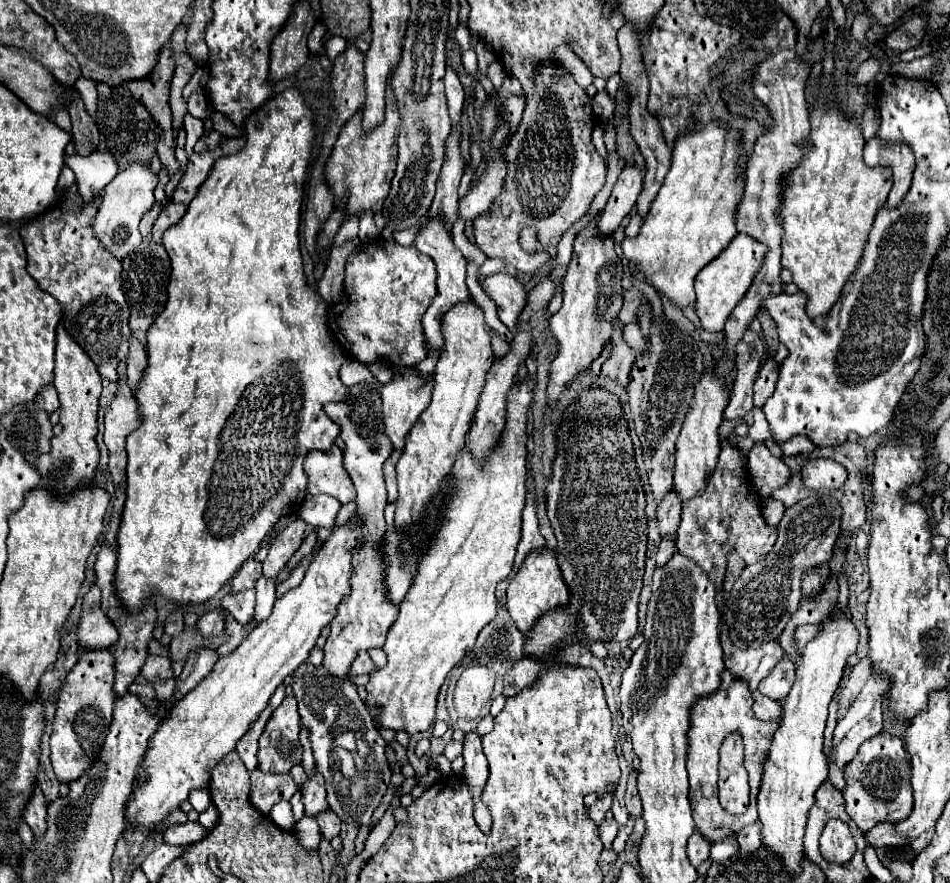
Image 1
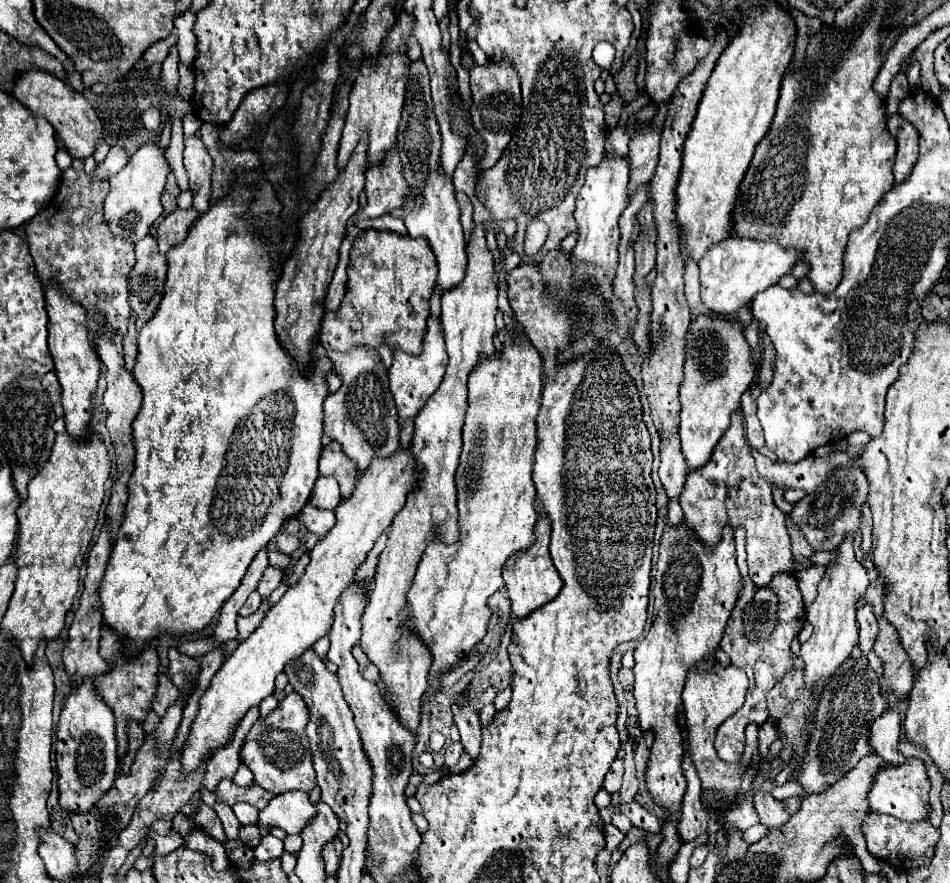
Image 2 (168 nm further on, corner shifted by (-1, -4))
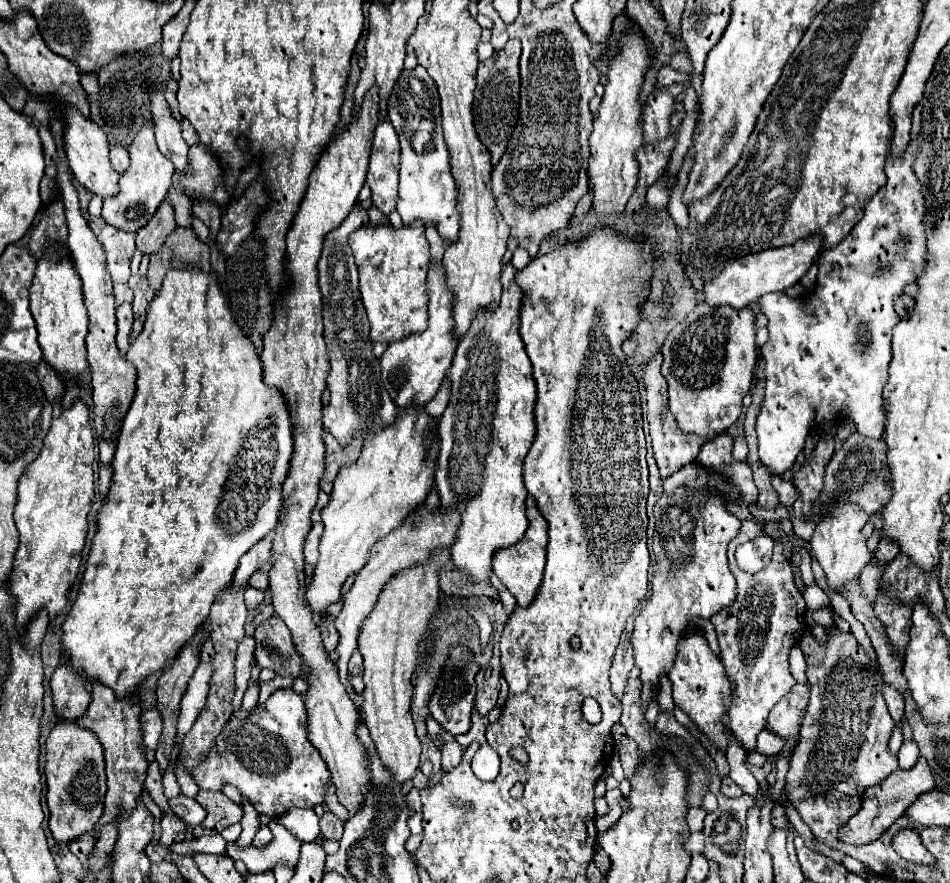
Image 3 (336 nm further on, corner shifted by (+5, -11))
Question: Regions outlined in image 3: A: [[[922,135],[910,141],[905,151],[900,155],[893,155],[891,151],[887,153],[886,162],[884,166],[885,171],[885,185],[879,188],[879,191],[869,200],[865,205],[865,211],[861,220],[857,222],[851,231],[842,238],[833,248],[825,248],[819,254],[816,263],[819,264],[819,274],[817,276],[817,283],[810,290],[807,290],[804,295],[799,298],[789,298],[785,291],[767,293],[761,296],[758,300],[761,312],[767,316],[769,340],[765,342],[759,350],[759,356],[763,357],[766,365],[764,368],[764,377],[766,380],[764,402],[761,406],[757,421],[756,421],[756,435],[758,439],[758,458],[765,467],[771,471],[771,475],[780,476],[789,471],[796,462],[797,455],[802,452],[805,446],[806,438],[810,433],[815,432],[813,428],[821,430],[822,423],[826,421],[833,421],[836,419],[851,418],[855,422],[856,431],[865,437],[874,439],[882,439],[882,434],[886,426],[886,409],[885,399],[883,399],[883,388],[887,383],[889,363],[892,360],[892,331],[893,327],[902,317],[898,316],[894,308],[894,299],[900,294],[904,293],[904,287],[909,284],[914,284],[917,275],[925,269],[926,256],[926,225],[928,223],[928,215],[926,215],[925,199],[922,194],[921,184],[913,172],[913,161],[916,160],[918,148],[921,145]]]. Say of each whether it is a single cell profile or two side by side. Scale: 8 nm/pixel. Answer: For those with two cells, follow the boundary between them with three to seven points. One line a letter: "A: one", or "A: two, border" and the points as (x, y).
A: one

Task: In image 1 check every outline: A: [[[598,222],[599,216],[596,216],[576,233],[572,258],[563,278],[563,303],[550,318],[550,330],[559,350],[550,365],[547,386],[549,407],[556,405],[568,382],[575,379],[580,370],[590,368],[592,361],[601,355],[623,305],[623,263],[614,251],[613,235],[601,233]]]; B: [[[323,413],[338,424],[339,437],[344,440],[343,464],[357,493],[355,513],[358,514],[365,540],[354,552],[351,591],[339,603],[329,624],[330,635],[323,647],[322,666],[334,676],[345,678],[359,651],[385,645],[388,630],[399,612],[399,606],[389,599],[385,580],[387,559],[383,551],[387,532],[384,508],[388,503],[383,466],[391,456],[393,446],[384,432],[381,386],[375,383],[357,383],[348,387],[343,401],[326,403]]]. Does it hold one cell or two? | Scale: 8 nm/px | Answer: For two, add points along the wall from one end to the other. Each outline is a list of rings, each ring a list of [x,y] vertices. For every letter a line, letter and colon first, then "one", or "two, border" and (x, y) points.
A: one
B: one

